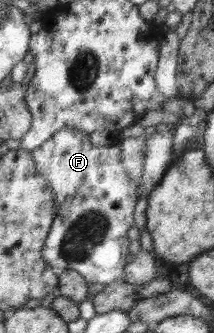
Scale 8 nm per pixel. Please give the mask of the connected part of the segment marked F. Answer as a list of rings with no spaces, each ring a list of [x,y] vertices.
[[[75,129],[56,132],[42,147],[32,152],[39,172],[56,189],[55,205],[60,205],[60,217],[52,225],[52,237],[44,245],[48,265],[56,265],[60,273],[76,271],[90,285],[112,283],[122,271],[122,261],[128,255],[126,231],[135,225],[134,210],[139,188],[122,169],[120,161],[112,161],[110,147],[92,145],[90,134]]]

